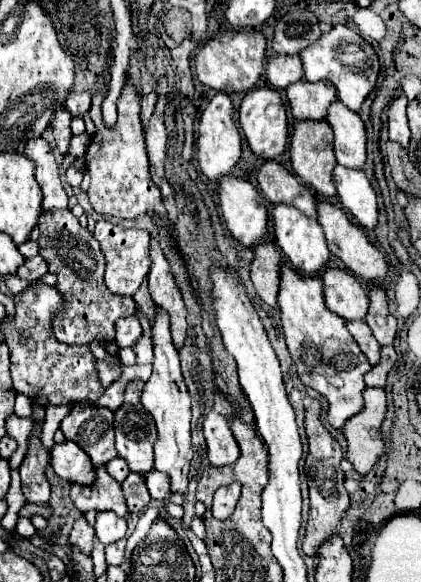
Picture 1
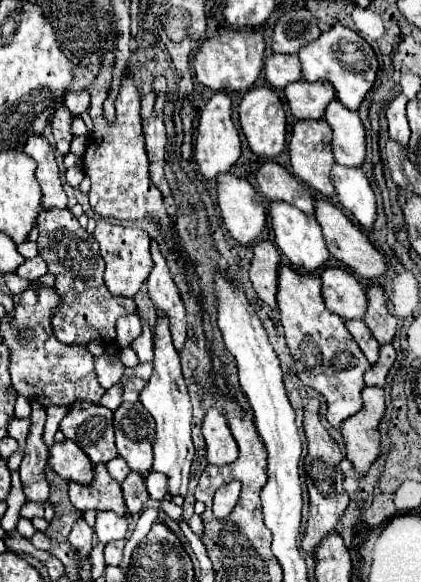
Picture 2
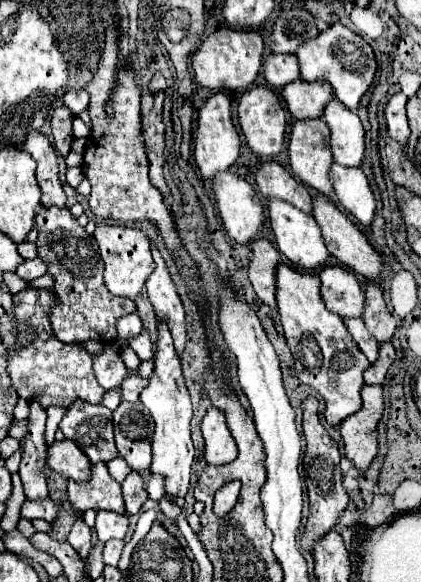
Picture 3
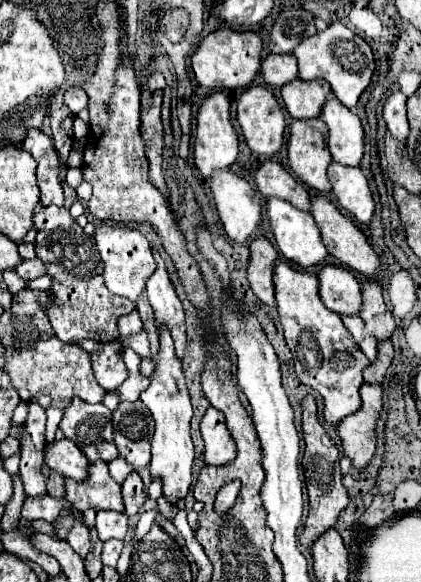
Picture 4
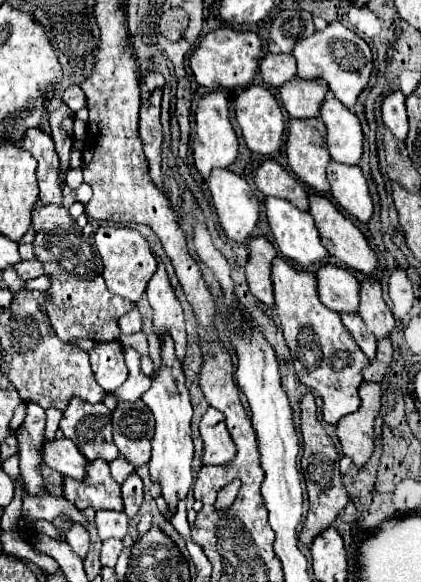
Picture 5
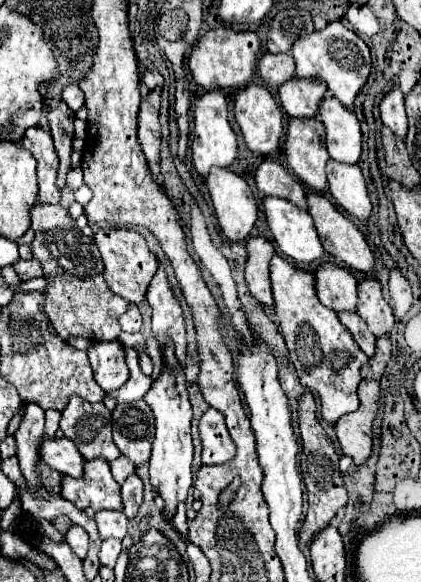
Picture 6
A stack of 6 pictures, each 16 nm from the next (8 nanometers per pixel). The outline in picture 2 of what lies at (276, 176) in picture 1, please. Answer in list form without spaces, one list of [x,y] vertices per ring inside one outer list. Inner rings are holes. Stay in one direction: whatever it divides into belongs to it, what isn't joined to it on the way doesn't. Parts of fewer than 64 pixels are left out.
[[[274,160],[262,164],[256,174],[260,192],[272,202],[286,202],[296,206],[308,216],[314,216],[314,196],[296,176],[292,176],[284,166]]]

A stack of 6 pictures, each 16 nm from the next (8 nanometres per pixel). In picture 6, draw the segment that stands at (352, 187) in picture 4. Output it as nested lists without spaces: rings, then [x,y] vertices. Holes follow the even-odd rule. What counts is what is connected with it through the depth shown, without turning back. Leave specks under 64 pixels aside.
[[[330,160],[326,166],[332,198],[354,218],[366,222],[372,214],[372,200],[360,166]]]

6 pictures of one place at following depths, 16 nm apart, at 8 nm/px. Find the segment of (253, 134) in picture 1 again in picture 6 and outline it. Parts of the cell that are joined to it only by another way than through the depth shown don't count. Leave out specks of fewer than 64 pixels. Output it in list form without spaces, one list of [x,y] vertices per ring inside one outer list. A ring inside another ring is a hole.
[[[248,84],[244,90],[240,90],[234,98],[234,118],[242,130],[242,136],[246,140],[246,146],[252,152],[258,152],[262,156],[272,154],[280,148],[280,138],[284,132],[284,116],[280,106],[276,104],[274,96],[258,84]]]

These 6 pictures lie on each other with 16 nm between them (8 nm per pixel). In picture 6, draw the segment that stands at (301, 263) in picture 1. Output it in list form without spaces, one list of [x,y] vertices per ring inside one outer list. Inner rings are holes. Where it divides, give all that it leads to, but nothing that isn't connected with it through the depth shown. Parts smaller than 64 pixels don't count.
[[[266,196],[262,200],[264,204],[264,210],[266,210],[266,220],[268,220],[268,226],[272,230],[272,236],[280,248],[280,252],[294,260],[296,264],[300,266],[308,266],[308,264],[314,264],[314,262],[320,262],[326,254],[322,242],[320,242],[320,236],[318,236],[318,230],[314,226],[314,220],[308,212],[296,208],[292,202],[288,200],[282,200],[282,198],[270,198]]]

